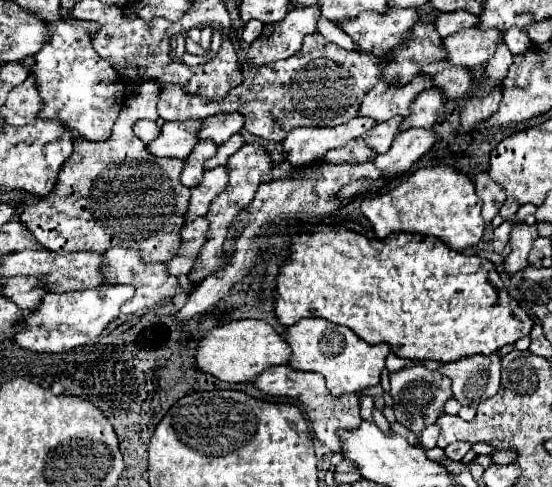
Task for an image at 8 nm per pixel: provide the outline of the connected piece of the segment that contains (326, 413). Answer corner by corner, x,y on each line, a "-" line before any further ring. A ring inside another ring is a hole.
283,364
283,366
273,366
273,368
267,368
265,372
261,372
261,376
257,376
255,384
265,394
291,396
291,398
299,400
305,406
305,414
313,424
313,432
315,432
317,440
321,444
325,444
331,452
343,452
339,430
353,432
363,422
361,414
359,414
361,396
359,394
349,394
349,396
339,396
339,398
331,396
325,386
325,378
319,372
299,372
299,370
293,370
289,364

